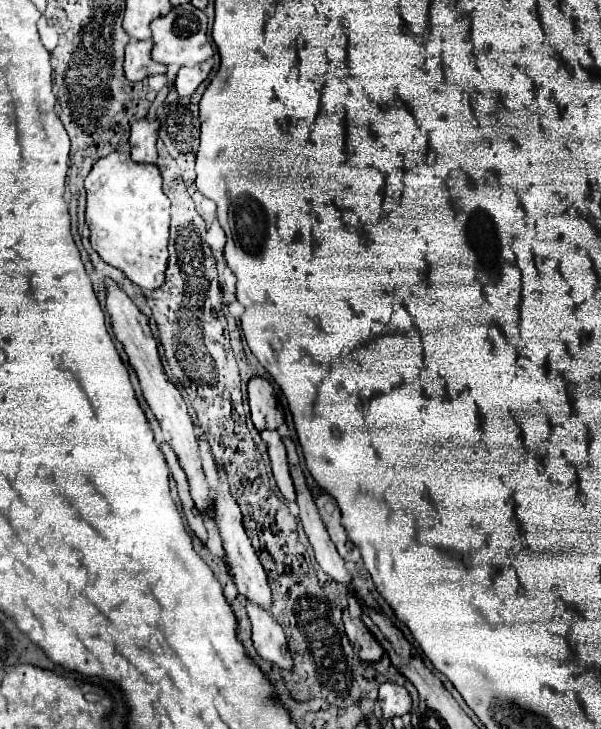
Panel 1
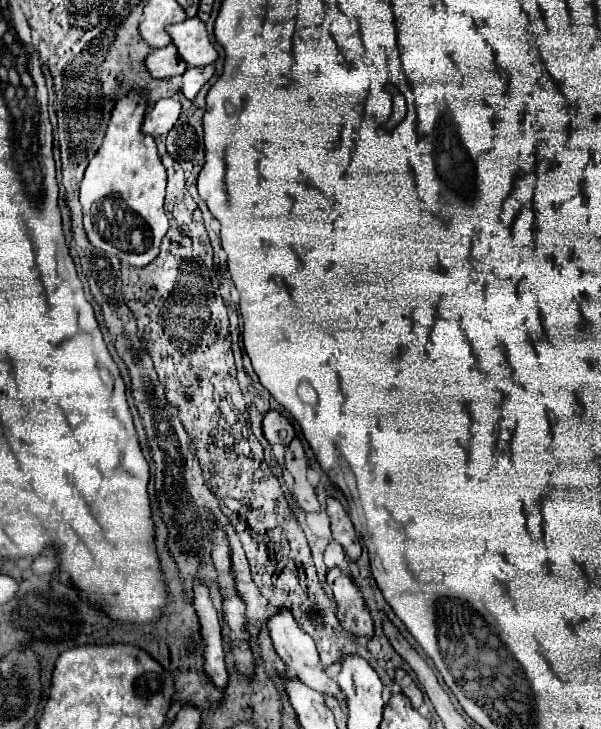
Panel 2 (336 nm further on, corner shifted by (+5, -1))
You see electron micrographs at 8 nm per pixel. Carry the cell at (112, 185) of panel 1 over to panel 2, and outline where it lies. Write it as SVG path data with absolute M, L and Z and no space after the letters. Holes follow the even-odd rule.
M132 93L116 101L104 141L88 163L80 183L80 203L88 241L96 249L116 255L122 263L134 267L146 267L158 257L160 241L168 231L168 217L164 211L166 169L152 137L166 135L172 129L180 115L180 101L174 97L160 99L146 117L144 111L146 103L142 95Z

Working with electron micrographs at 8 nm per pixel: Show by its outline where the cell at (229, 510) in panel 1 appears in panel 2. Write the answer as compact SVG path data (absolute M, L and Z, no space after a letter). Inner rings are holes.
M278 609L278 613L276 615L272 615L270 619L268 619L268 631L270 631L270 637L272 637L272 643L274 643L274 649L276 649L276 653L280 655L280 659L300 677L300 681L302 683L306 683L308 687L312 687L312 689L316 689L316 691L320 691L320 693L328 693L328 695L334 695L336 699L338 699L338 703L342 705L342 709L344 709L344 693L340 691L340 687L338 687L338 683L336 681L332 681L326 673L324 673L324 669L320 667L320 661L318 661L318 651L316 651L316 645L314 645L314 641L296 625L296 621L294 621L294 617L292 617L292 613L288 611L288 609Z

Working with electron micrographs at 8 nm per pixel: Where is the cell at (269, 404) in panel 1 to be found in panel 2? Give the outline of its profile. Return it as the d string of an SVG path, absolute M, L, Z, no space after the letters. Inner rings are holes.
M266 411L264 419L262 419L262 431L264 437L268 439L268 443L282 443L288 445L294 439L294 427L292 423L280 415L278 411Z

